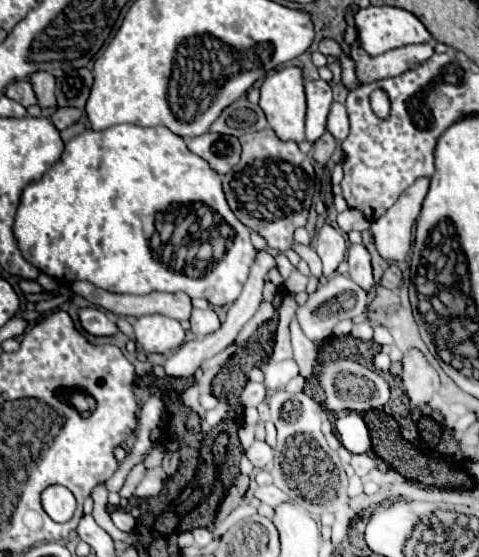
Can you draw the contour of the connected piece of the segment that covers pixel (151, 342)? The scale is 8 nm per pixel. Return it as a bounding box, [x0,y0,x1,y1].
[134,315,184,353]

